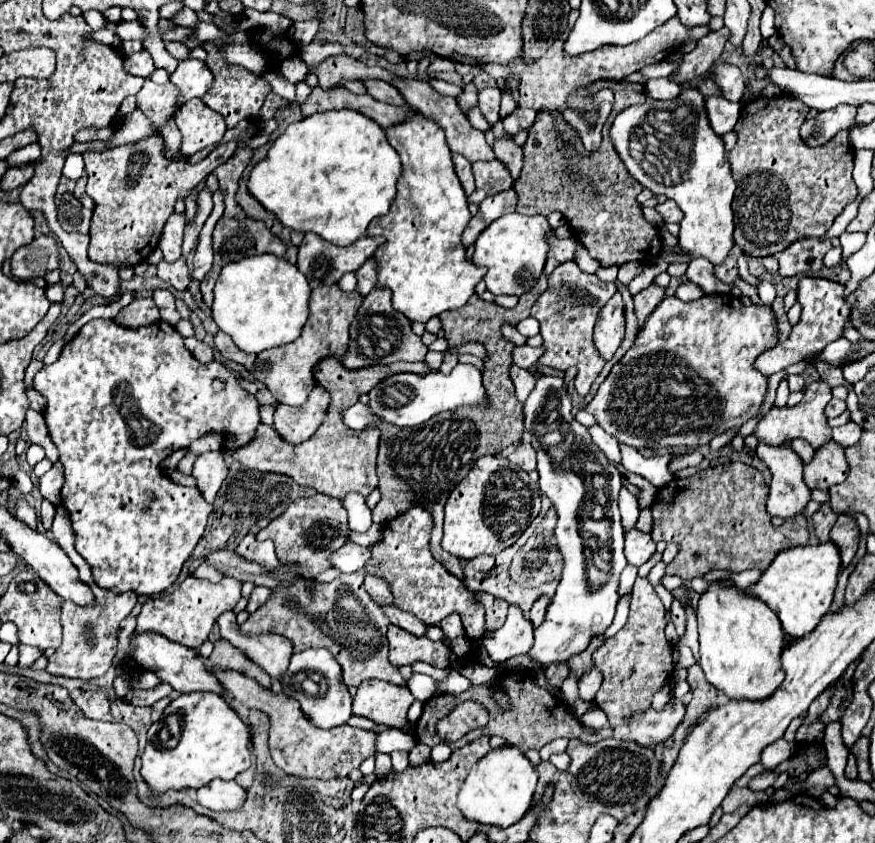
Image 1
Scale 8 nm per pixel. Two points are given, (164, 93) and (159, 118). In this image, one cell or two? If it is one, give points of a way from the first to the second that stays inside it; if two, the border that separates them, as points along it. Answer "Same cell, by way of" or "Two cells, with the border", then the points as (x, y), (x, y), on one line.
Same cell, by way of (160, 106)

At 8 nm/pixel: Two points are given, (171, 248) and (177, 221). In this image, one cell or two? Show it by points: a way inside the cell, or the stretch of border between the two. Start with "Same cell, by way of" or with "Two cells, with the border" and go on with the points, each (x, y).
Same cell, by way of (169, 235)

